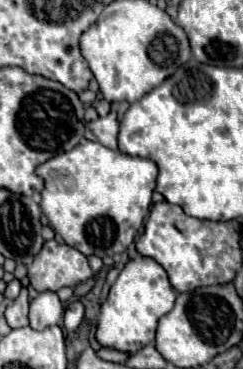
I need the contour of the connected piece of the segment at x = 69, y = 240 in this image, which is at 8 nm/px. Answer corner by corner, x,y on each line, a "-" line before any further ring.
83,140
73,150
43,162
35,172
45,180
41,210
53,230
65,244
85,256
99,258
121,254
135,240
149,214
157,180
157,164
153,160
127,156
91,140

